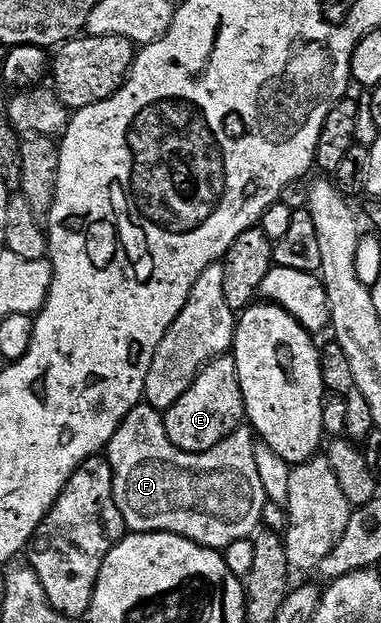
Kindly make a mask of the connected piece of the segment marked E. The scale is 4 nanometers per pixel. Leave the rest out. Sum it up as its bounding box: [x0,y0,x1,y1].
[162,353,244,451]

